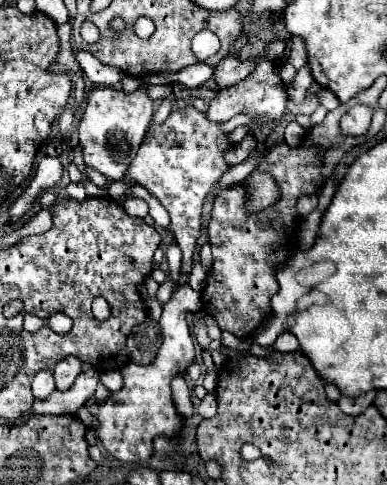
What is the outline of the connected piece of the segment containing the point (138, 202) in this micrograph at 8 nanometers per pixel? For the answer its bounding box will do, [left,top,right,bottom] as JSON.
[123,197,149,217]

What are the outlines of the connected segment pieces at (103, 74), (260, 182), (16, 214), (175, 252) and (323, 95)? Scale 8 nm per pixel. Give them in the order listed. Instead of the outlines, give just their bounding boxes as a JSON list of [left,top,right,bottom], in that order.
[[77,51,125,85],[247,173,279,211],[9,197,33,223],[167,241,181,279],[317,89,340,111]]

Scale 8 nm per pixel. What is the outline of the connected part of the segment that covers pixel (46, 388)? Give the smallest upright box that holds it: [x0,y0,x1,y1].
[33,371,55,399]

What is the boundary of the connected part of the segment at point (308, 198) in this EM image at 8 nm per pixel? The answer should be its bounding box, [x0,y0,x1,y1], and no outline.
[297,195,317,217]

